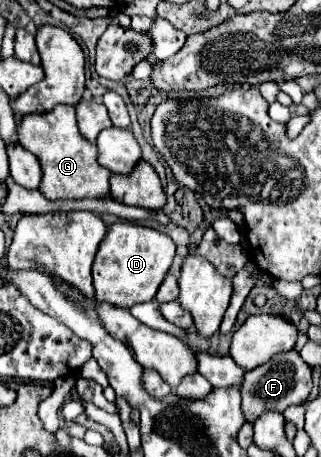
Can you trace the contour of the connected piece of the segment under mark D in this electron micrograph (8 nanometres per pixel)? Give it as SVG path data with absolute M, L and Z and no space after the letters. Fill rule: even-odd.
M128 221L114 223L106 233L104 243L100 243L94 259L94 297L122 309L128 309L136 303L152 301L174 261L174 249L174 241L158 229L142 227Z

